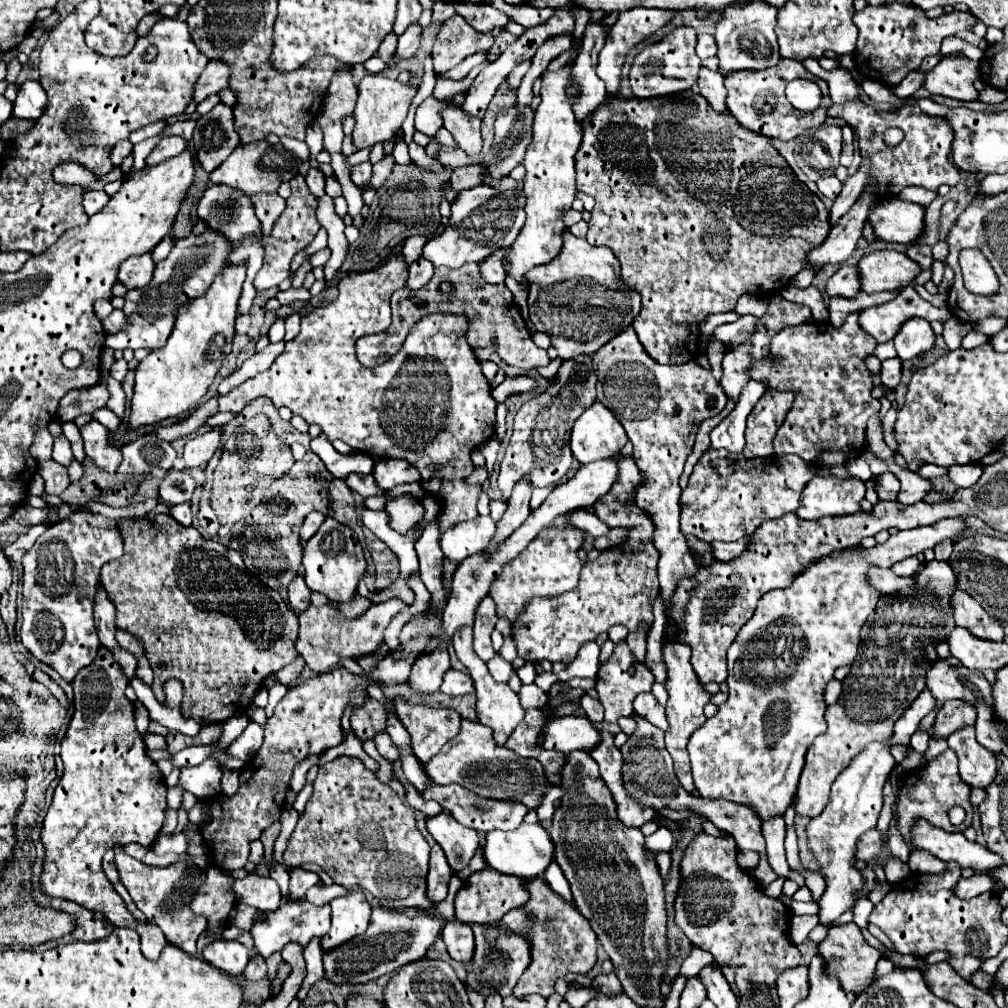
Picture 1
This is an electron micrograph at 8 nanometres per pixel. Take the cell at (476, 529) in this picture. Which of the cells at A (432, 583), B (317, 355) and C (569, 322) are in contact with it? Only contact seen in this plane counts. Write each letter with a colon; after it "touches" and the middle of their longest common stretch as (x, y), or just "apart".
A: touches (440, 545)
B: touches (459, 521)
C: apart

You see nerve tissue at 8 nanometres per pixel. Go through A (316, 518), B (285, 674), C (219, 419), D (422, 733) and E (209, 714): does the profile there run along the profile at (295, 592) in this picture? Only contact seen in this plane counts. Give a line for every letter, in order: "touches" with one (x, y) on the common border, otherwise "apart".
A: apart
B: apart
C: apart
D: apart
E: touches (289, 605)

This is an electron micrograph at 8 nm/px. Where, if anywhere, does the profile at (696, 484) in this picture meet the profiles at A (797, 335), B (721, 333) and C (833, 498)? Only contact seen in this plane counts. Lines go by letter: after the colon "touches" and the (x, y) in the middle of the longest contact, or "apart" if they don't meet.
A: touches (801, 458)
B: apart
C: touches (803, 490)

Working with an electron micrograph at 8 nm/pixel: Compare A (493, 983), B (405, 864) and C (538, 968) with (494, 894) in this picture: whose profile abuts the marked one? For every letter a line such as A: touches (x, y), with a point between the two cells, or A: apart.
A: touches (479, 924)
B: apart
C: touches (516, 907)

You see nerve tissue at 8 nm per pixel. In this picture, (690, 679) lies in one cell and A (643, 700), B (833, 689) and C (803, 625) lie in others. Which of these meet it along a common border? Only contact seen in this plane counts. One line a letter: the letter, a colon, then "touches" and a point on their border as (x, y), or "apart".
A: touches (667, 719)
B: apart
C: touches (688, 751)

